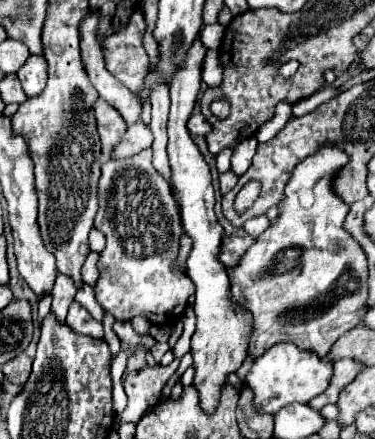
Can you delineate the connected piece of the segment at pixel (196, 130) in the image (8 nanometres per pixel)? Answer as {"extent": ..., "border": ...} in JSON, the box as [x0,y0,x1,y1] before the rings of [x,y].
{"extent":[188,114,210,136],"border":[[[192,114],[192,118],[188,120],[188,130],[192,134],[206,136],[206,132],[210,132],[210,124],[206,124],[206,118],[202,114]]]}

